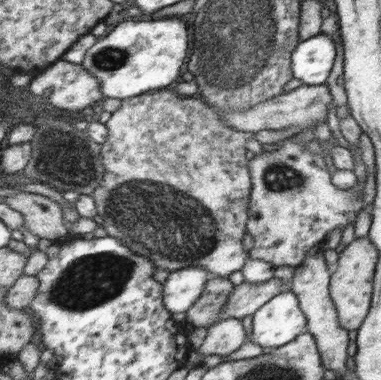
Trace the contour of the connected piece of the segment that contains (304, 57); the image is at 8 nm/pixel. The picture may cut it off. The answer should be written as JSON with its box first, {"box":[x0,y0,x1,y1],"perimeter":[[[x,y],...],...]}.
{"box":[293,34,334,86],"perimeter":[[[326,34],[301,41],[293,51],[294,79],[304,85],[321,86],[328,77],[334,55],[334,45]]]}

